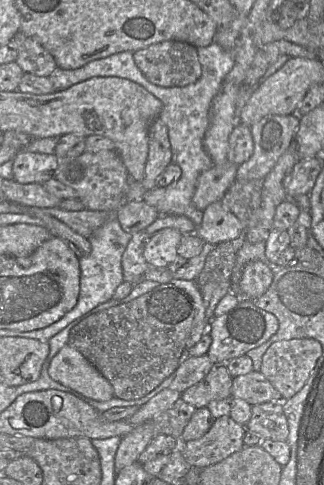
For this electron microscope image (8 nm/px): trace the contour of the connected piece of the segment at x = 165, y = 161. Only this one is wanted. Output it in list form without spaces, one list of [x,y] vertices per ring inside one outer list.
[[[160,117],[150,125],[148,131],[148,158],[145,166],[145,176],[142,183],[144,190],[157,186],[157,179],[172,162],[171,144],[168,128]]]

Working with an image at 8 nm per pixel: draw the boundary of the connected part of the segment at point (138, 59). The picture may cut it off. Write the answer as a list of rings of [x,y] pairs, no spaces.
[[[167,40],[133,53],[134,61],[151,83],[161,87],[183,87],[202,73],[197,47],[183,41]]]

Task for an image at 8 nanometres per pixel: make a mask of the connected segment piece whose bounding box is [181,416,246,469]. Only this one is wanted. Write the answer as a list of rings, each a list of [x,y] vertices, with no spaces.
[[[230,416],[215,419],[201,438],[181,444],[190,467],[204,469],[223,461],[245,446],[245,426],[235,422]]]

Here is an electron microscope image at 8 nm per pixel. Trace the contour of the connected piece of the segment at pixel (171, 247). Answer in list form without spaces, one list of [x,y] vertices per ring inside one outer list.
[[[165,228],[148,237],[143,257],[151,267],[167,267],[177,256],[183,235],[176,229]]]

